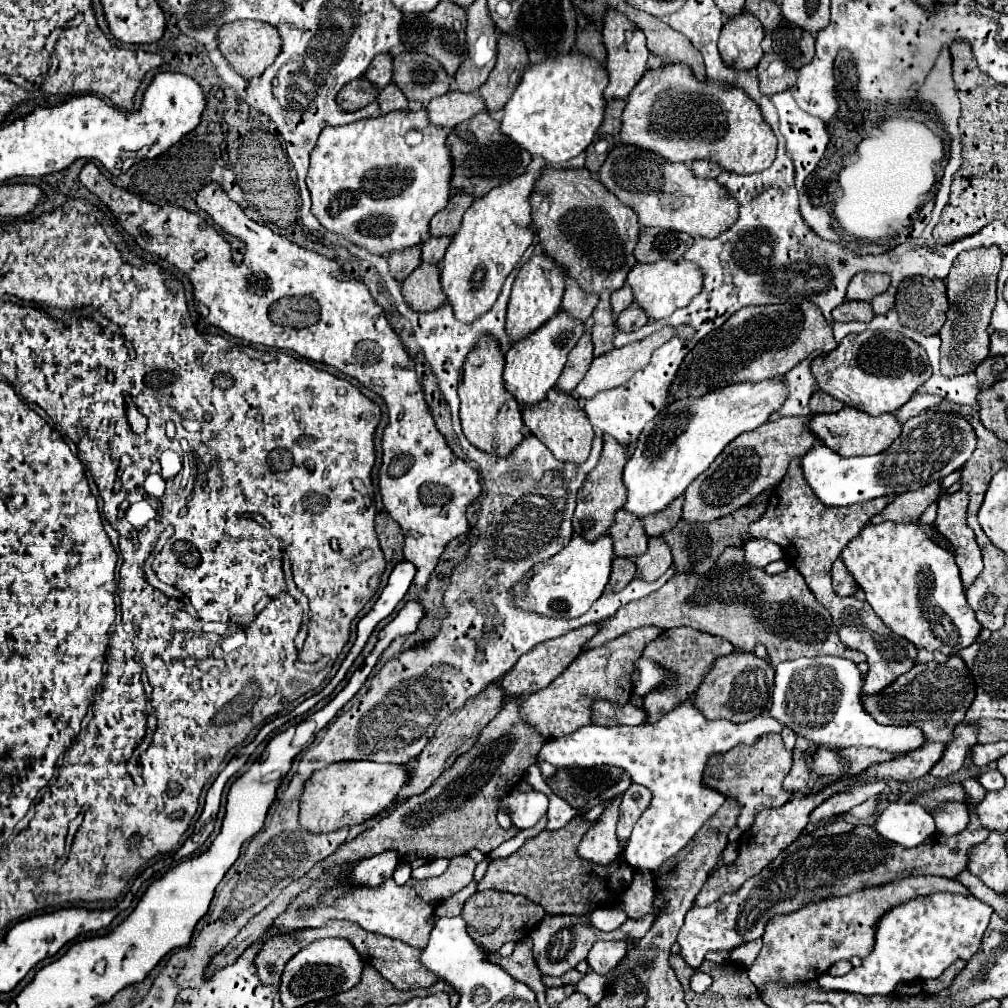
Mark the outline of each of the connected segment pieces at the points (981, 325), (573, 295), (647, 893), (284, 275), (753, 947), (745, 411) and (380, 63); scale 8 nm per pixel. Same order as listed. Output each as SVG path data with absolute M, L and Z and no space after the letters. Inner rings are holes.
M997 246L961 252L949 272L945 286L949 298L947 320L939 332L941 338L941 374L947 378L973 372L989 356L989 318L995 306L997 272L1001 268L1001 252Z
M567 280L563 302L561 302L561 312L585 322L591 316L597 302L599 298L595 294L585 294L573 280Z
M637 872L629 890L623 894L621 908L627 912L629 918L641 918L651 910L651 878L645 872Z
M87 162L83 166L79 180L85 188L89 188L99 200L103 200L107 204L107 208L113 212L113 216L117 218L121 228L145 252L149 252L157 264L173 266L189 278L189 282L193 284L195 308L199 310L201 306L207 306L207 310L209 310L207 316L203 316L199 312L203 322L221 328L223 332L231 334L233 338L241 338L241 340L247 340L251 344L277 346L283 350L291 350L291 352L299 354L301 358L333 366L339 372L359 380L365 388L373 390L377 396L381 396L385 400L387 412L389 412L389 424L385 426L383 436L381 436L383 462L379 468L379 492L381 492L381 500L385 504L385 510L405 532L403 556L407 562L415 564L417 574L415 574L413 582L415 582L415 586L423 588L427 584L433 568L437 566L445 544L449 544L453 538L467 532L465 508L481 492L479 474L467 462L459 460L449 450L445 438L435 428L435 422L429 414L429 408L423 400L421 384L417 382L417 376L415 376L413 360L403 350L399 336L391 330L381 306L377 306L377 302L371 298L367 286L355 278L345 278L341 266L335 260L329 260L321 254L303 250L297 244L289 242L285 236L277 236L267 226L261 226L261 224L253 222L251 218L247 218L245 212L239 208L239 204L229 200L229 196L223 192L223 188L219 184L209 184L203 190L199 190L197 206L199 206L199 210L207 212L213 218L213 222L223 228L223 232L239 238L245 244L245 256L243 256L245 266L242 263L237 265L231 262L229 244L201 216L197 216L185 208L179 208L179 206L169 206L169 204L157 206L157 204L145 202L139 196L129 194L127 190L111 184L93 162ZM247 266L253 266L253 270L257 270L259 278L251 278L253 270ZM281 298L287 302L285 306L277 306L277 300L281 300ZM403 456L409 456L413 460L405 472L401 470Z
M753 940L753 942L745 942L745 946L733 948L729 954L733 962L737 962L743 968L749 968L755 962L759 950L761 950L761 940Z
M763 380L757 384L733 384L699 398L685 398L665 406L643 428L633 456L625 466L623 484L627 488L627 502L623 510L637 518L665 510L665 506L679 498L687 486L709 468L733 438L765 424L783 404L785 396L787 390L781 380Z
M379 54L373 58L369 70L365 72L365 78L377 86L377 90L383 90L391 82L391 70L393 70L393 58L389 54Z

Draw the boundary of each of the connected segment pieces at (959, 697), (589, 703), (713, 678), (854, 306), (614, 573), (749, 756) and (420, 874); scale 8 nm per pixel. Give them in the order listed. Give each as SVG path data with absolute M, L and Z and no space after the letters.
M949 656L945 664L927 662L915 664L909 672L891 682L877 694L861 694L865 712L879 724L915 724L919 726L929 742L949 742L955 724L965 718L967 708L975 698L975 684L961 656Z
M647 626L647 628L631 630L597 650L581 652L547 688L529 694L527 698L521 700L519 706L521 720L529 726L535 726L535 730L549 740L553 734L565 736L575 732L575 728L591 724L593 702L597 702L599 698L607 698L609 702L617 702L625 706L633 692L629 682L629 672L633 672L633 662L641 656L643 648L649 642L653 642L659 634L661 634L659 628Z
M729 654L717 658L709 674L705 674L701 686L693 694L695 708L709 720L725 718L731 722L747 722L751 718L761 716L771 706L773 692L773 668L769 662L759 660L755 654Z
M843 302L833 310L833 320L835 322L871 322L873 320L873 310L869 302Z
M615 558L609 578L609 590L619 592L635 578L635 564L629 558Z
M769 734L765 738L759 738L753 746L737 746L729 752L711 756L705 768L705 784L725 796L737 798L737 802L741 804L741 816L737 820L737 826L745 832L749 830L749 826L753 826L755 816L761 810L777 808L791 800L791 792L781 788L781 782L791 766L792 751L783 746L779 734Z
M435 858L435 860L425 862L423 866L415 868L411 876L413 876L413 878L417 878L417 880L425 880L425 878L441 876L441 874L447 870L447 862L449 862L449 860L445 860L445 858Z

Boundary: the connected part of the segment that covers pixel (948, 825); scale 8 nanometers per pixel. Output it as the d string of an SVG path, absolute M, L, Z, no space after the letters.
M945 804L937 810L935 814L935 822L939 828L939 834L945 836L953 836L959 834L961 830L965 830L967 822L969 822L969 812L963 804Z

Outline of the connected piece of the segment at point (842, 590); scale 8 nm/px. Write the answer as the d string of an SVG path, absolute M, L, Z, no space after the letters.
M835 560L831 574L833 574L833 590L839 596L853 596L855 594L857 584L855 584L853 578L849 578L849 572L845 570L845 566L843 566L841 560Z

